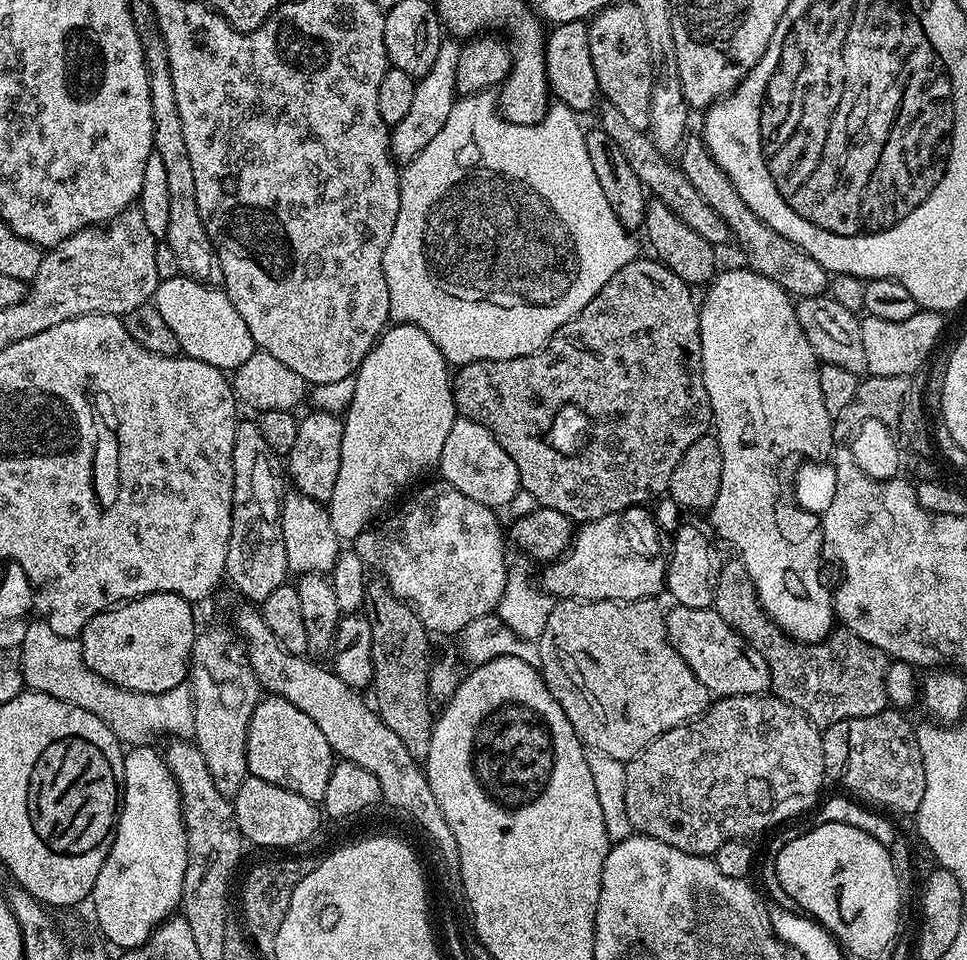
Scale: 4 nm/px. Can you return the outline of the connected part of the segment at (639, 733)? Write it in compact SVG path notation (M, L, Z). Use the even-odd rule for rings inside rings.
M557 599L553 603L550 618L546 622L546 630L542 630L538 641L540 653L542 654L539 671L543 675L550 694L554 694L554 698L562 706L562 710L566 710L566 718L570 718L574 730L578 734L578 738L591 751L601 752L610 758L618 758L625 762L639 754L645 746L657 740L662 734L674 730L679 724L686 724L689 720L694 720L697 716L701 716L710 703L710 694L706 690L706 686L702 686L702 682L698 682L694 670L690 670L690 666L686 666L682 654L678 654L678 650L674 650L674 646L668 641L668 631L666 630L666 622L664 621L666 612L663 607L660 609L656 603L657 601L655 599L629 600L627 602L621 602L619 600Z

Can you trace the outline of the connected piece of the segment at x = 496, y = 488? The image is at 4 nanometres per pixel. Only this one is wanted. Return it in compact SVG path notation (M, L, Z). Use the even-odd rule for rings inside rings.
M463 418L456 419L454 426L450 426L450 434L442 446L438 475L443 483L454 486L454 490L462 490L466 498L474 498L474 502L482 502L493 510L500 510L503 504L504 507L511 505L514 494L522 490L518 466L514 466L514 458L502 450L498 438L494 438L486 426Z

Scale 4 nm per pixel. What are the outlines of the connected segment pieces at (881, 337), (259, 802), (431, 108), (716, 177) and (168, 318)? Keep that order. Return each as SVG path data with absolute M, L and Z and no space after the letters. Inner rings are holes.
M918 310L914 318L906 318L906 322L885 322L883 318L874 318L865 315L860 320L862 330L862 346L866 350L866 366L868 372L874 376L910 376L915 377L916 371L928 360L928 355L932 352L932 347L936 344L936 339L940 336L940 331L944 328L945 317L938 312Z
M247 776L238 786L232 800L232 809L236 812L236 821L240 835L249 845L257 844L260 848L292 848L295 844L304 844L320 828L322 812L313 801L294 794L274 782L262 782L257 776Z
M441 39L438 58L434 58L434 66L430 66L430 70L426 70L426 74L416 80L414 99L410 110L406 113L406 118L402 118L402 122L393 124L390 128L393 160L397 162L413 160L430 143L430 138L434 138L434 134L438 134L438 130L446 126L446 118L450 118L450 110L456 105L458 99L456 79L460 49L461 45L455 39Z
M685 139L678 153L678 167L686 174L686 178L690 178L694 190L698 190L698 194L702 194L702 198L710 202L710 207L718 214L718 218L726 222L731 239L737 240L744 247L744 252L748 255L747 267L782 286L793 298L825 295L830 288L830 273L821 264L814 262L814 258L810 258L806 250L790 242L790 238L782 238L778 230L770 230L770 226L766 226L766 222L762 222L762 218L758 218L758 214L754 214L754 210L750 210L750 206L742 202L742 194L734 190L734 182L730 182L722 166L714 162L703 139L692 139Z
M178 275L169 280L161 280L155 294L162 319L168 323L170 330L174 330L178 337L180 350L183 355L194 358L198 362L206 362L210 366L221 370L235 370L250 354L257 351L254 338L250 338L250 330L246 322L242 322L242 314L234 310L228 293L219 287L210 284L200 284L197 280L191 280L186 275Z

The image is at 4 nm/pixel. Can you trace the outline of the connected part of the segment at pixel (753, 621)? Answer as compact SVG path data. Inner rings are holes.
M733 558L719 565L712 602L722 622L742 634L742 638L766 658L772 679L771 691L808 717L817 728L823 730L846 718L878 714L889 707L886 670L890 657L878 650L878 646L870 646L870 642L847 630L833 631L817 644L804 644L788 636L761 606L743 560Z

